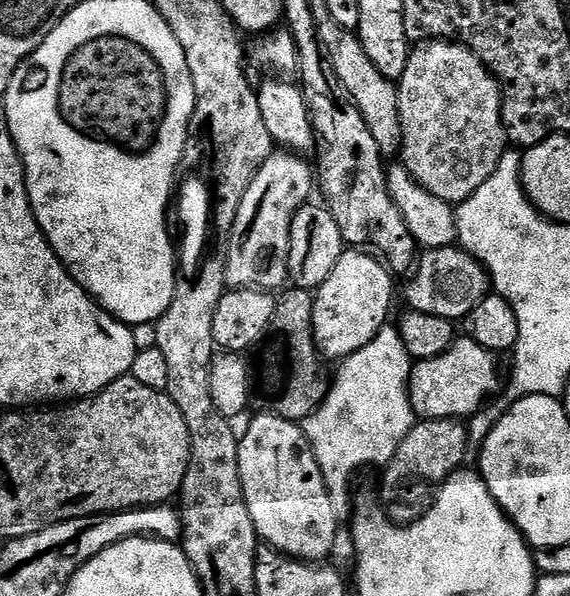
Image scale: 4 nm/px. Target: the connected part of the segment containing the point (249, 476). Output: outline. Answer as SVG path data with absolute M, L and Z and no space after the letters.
M274 414L259 416L247 428L247 433L242 433L239 442L239 473L241 474L241 486L245 494L245 502L249 506L249 518L253 518L255 532L259 535L260 541L264 545L270 546L284 556L290 556L292 560L302 560L304 562L323 562L326 556L335 548L335 539L339 536L339 520L341 513L333 506L333 498L325 484L325 478L321 474L321 466L317 466L317 458L311 449L311 443L307 441L307 436L303 433L302 427L296 421L286 420Z

